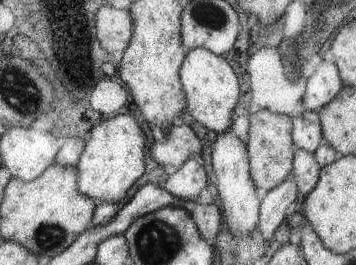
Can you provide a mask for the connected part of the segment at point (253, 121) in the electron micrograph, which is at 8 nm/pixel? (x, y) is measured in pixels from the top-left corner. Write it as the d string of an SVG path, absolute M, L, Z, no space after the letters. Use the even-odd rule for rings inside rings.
M258 110L250 116L250 130L244 148L248 148L252 182L256 184L256 188L266 190L266 194L292 176L294 156L296 156L296 148L292 142L292 124L294 122L288 116L272 114L268 110Z

